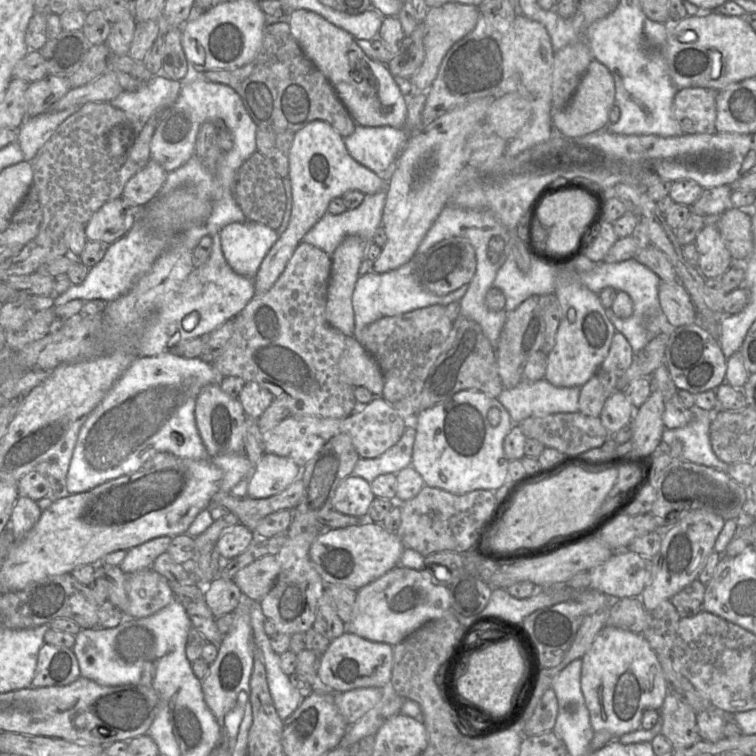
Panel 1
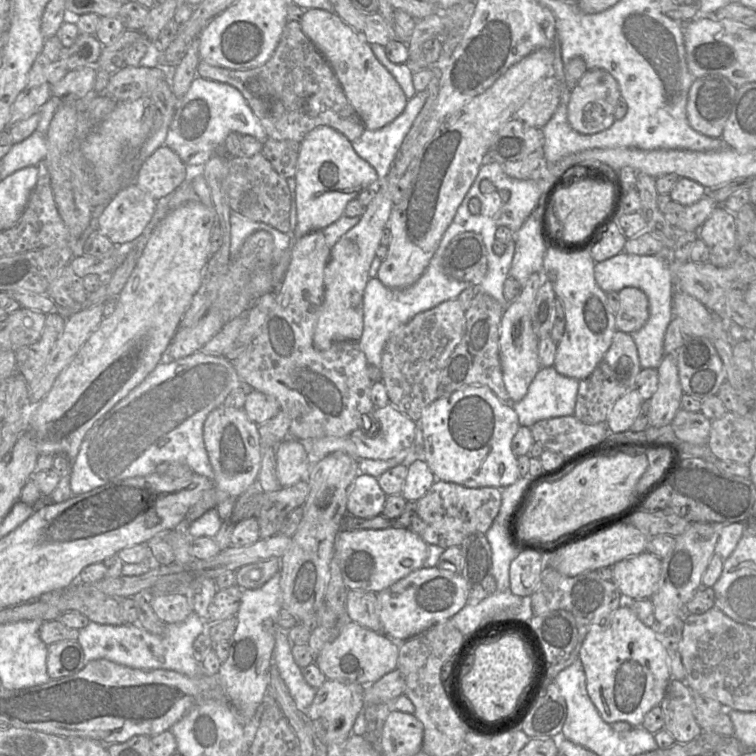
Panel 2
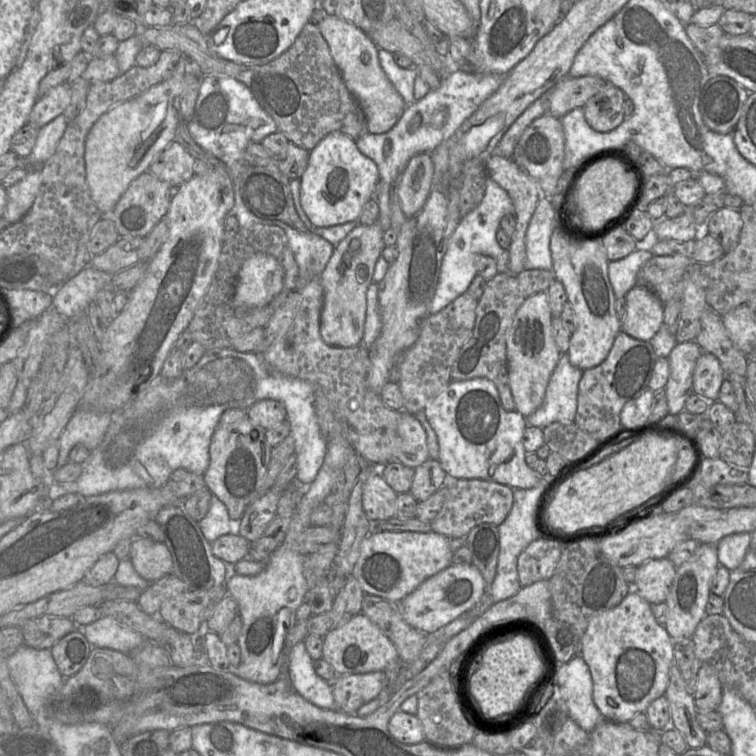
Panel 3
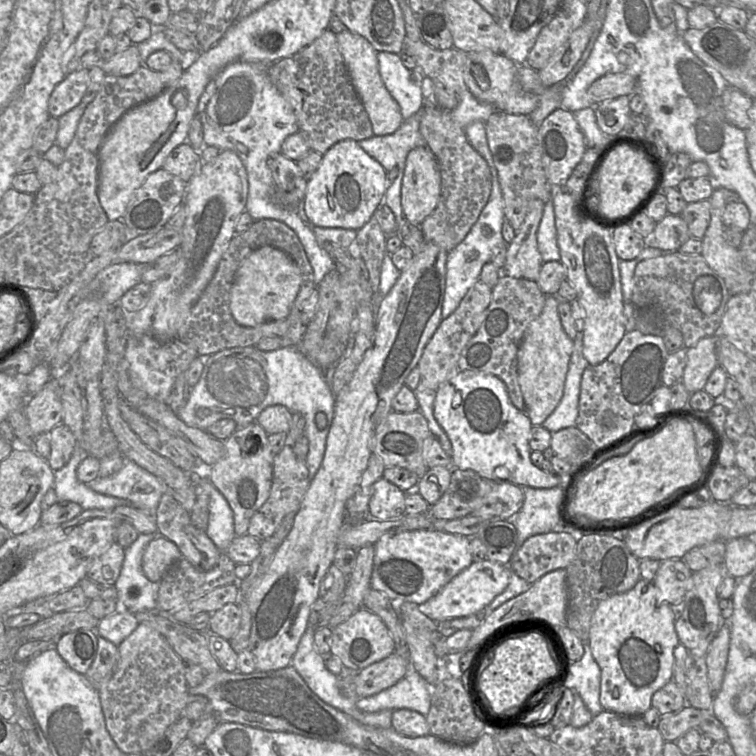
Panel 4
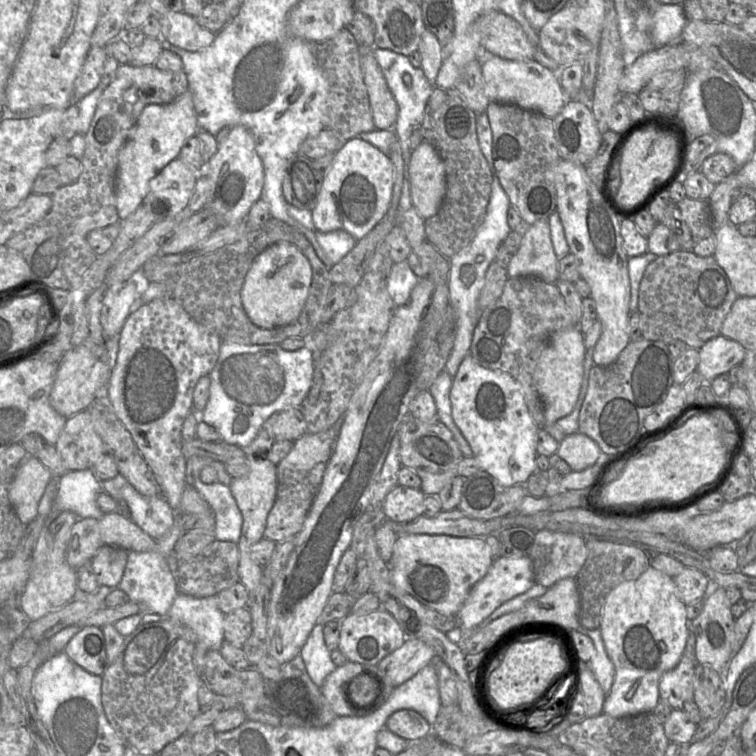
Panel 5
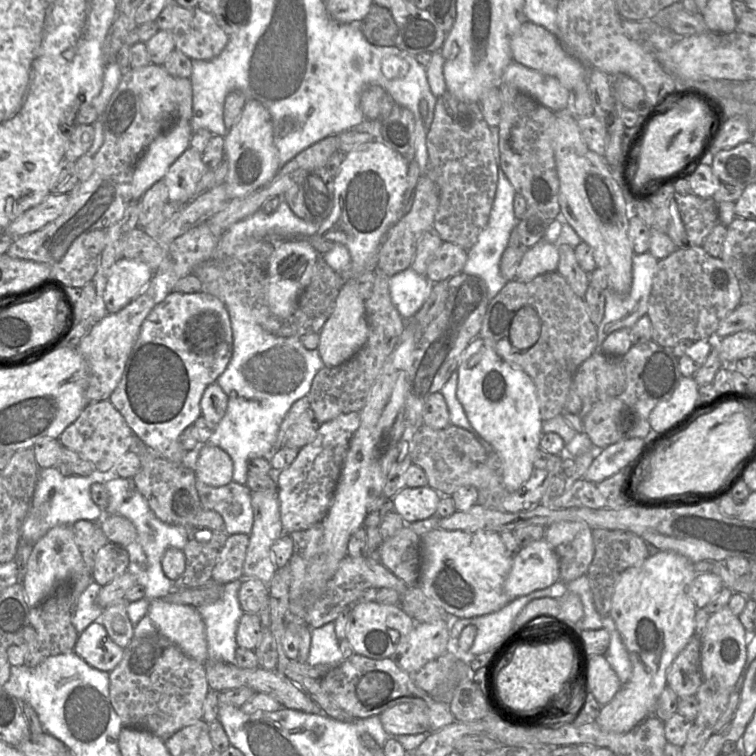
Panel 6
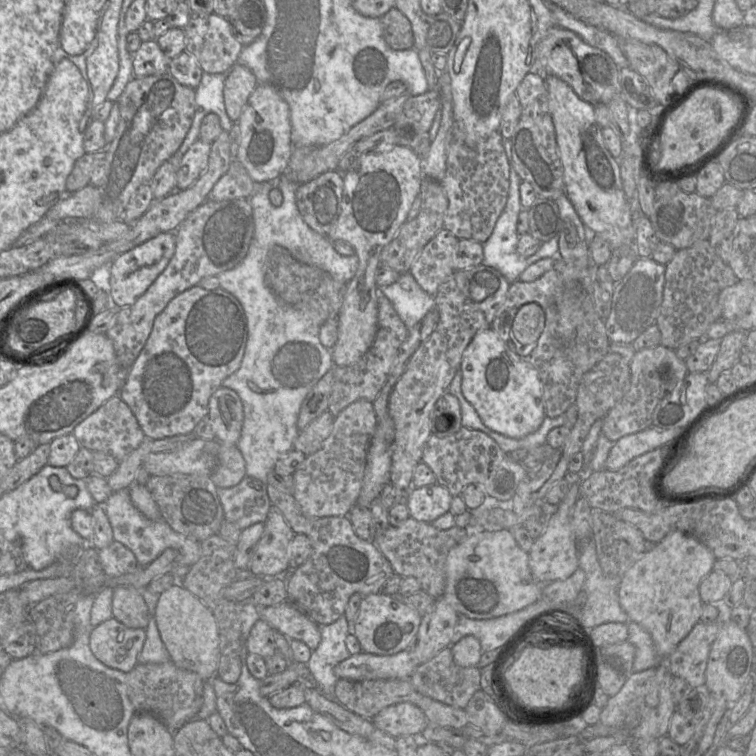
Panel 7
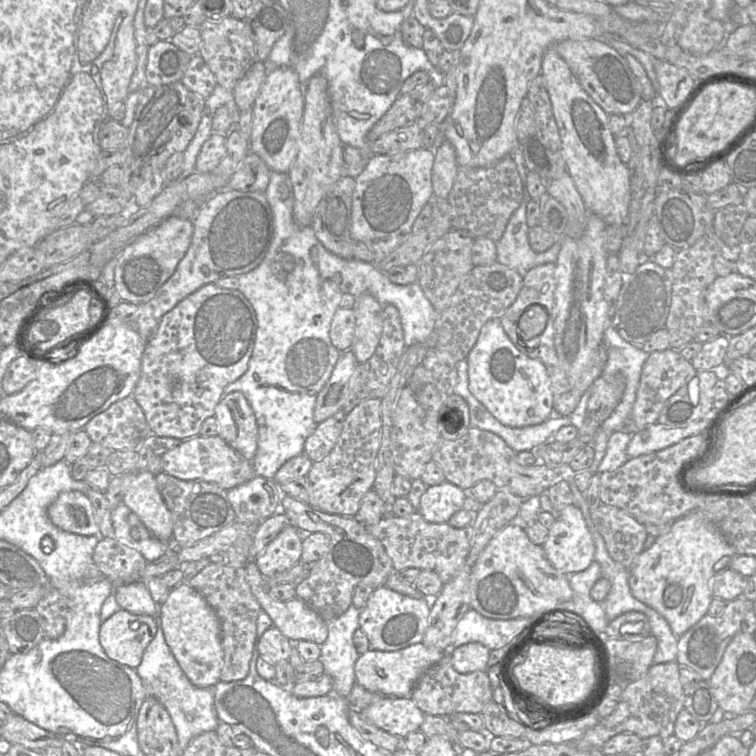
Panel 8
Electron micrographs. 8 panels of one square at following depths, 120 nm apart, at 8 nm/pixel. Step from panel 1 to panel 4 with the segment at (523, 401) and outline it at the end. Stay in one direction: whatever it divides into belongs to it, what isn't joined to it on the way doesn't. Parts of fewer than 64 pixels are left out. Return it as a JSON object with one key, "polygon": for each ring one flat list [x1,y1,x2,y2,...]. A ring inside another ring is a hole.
{"polygon":[[579,333,574,339,562,399,542,424,551,434,576,426,576,419,579,414,580,384,583,372,589,366,583,357,582,350,583,336,582,333]]}

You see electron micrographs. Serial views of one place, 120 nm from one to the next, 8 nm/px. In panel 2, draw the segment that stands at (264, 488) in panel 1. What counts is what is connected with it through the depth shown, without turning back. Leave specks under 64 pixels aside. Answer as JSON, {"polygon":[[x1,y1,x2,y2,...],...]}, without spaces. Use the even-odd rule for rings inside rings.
{"polygon":[[290,436,275,450,276,474,281,487,290,487,304,479,310,469,310,460,301,442]]}

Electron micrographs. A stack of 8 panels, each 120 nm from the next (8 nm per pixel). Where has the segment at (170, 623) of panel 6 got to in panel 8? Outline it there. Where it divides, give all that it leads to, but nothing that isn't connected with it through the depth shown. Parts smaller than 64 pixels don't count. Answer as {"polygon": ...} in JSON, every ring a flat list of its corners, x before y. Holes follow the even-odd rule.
{"polygon":[[178,584,169,590,163,603,158,606,165,641,169,646,177,663,189,678,199,688,213,688,220,681,223,667,223,647,220,621,205,598,188,584]]}

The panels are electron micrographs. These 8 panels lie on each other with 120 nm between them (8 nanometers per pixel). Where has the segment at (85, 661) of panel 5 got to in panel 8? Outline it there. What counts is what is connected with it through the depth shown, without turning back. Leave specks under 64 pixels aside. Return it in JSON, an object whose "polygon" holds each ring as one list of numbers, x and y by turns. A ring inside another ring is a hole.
{"polygon":[[119,609,102,622,99,642,109,658,136,669,156,632,156,617]]}

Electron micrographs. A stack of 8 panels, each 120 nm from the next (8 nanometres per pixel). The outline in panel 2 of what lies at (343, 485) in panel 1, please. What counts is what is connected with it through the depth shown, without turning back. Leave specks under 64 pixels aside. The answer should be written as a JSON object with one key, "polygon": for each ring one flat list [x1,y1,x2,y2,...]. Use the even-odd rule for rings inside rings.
{"polygon":[[358,474,350,487,347,513,351,516,370,519,382,514,387,495,381,489,378,478]]}

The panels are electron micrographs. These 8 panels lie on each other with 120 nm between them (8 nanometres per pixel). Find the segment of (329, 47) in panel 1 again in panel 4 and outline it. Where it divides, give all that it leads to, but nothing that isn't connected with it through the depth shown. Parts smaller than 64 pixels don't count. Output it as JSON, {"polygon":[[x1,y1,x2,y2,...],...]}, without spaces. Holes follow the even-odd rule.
{"polygon":[[349,29,337,33,336,36,352,84,368,113,374,135,382,136,395,132,402,125,404,118,400,105,387,90,382,80,378,51,364,36]]}

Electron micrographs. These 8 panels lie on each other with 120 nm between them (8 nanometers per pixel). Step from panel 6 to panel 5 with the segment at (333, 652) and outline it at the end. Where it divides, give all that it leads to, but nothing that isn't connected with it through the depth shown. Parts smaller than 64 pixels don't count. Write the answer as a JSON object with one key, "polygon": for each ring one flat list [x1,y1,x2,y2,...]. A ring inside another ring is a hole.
{"polygon":[[315,624,300,651,309,676,319,688,337,667,331,659,331,651,325,644,323,627,322,624]]}

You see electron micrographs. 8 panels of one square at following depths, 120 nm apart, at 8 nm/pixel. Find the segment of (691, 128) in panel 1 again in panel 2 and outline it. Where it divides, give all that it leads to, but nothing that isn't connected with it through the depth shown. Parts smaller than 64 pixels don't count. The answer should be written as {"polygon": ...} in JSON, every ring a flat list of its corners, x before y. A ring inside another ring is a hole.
{"polygon":[[721,75,696,78,690,87,686,105,691,127,706,136,721,137,736,93,737,87]]}

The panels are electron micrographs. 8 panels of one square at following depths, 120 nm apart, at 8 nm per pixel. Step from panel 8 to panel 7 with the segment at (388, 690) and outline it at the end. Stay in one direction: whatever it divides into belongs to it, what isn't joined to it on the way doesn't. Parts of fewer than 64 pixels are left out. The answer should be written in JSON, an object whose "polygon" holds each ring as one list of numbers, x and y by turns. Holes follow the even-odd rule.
{"polygon":[[409,650,393,655,360,652,338,663,334,672,340,678,350,680,406,679,418,666]]}

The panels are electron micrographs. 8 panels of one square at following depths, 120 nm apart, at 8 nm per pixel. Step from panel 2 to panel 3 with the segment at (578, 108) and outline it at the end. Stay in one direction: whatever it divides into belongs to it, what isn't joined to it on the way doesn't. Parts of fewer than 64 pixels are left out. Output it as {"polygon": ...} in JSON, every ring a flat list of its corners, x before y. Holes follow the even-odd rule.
{"polygon":[[610,82,583,106,587,123,597,132,610,132,624,120,625,93]]}

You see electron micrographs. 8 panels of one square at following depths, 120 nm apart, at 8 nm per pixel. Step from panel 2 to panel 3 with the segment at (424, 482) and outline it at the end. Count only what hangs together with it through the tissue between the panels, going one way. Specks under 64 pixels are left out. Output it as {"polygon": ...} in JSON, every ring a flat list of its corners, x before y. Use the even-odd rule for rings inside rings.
{"polygon":[[432,458,414,470,415,474,409,492,417,501,428,499,444,486,449,478,440,462]]}

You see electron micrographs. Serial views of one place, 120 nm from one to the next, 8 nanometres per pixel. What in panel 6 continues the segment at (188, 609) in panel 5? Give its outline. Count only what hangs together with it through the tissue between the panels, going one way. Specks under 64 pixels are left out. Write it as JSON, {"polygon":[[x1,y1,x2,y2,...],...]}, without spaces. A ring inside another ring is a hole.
{"polygon":[[246,577,225,584,222,597,216,602,197,607,205,624,209,658,234,665,238,647,236,631,244,614,238,599,243,578]]}

